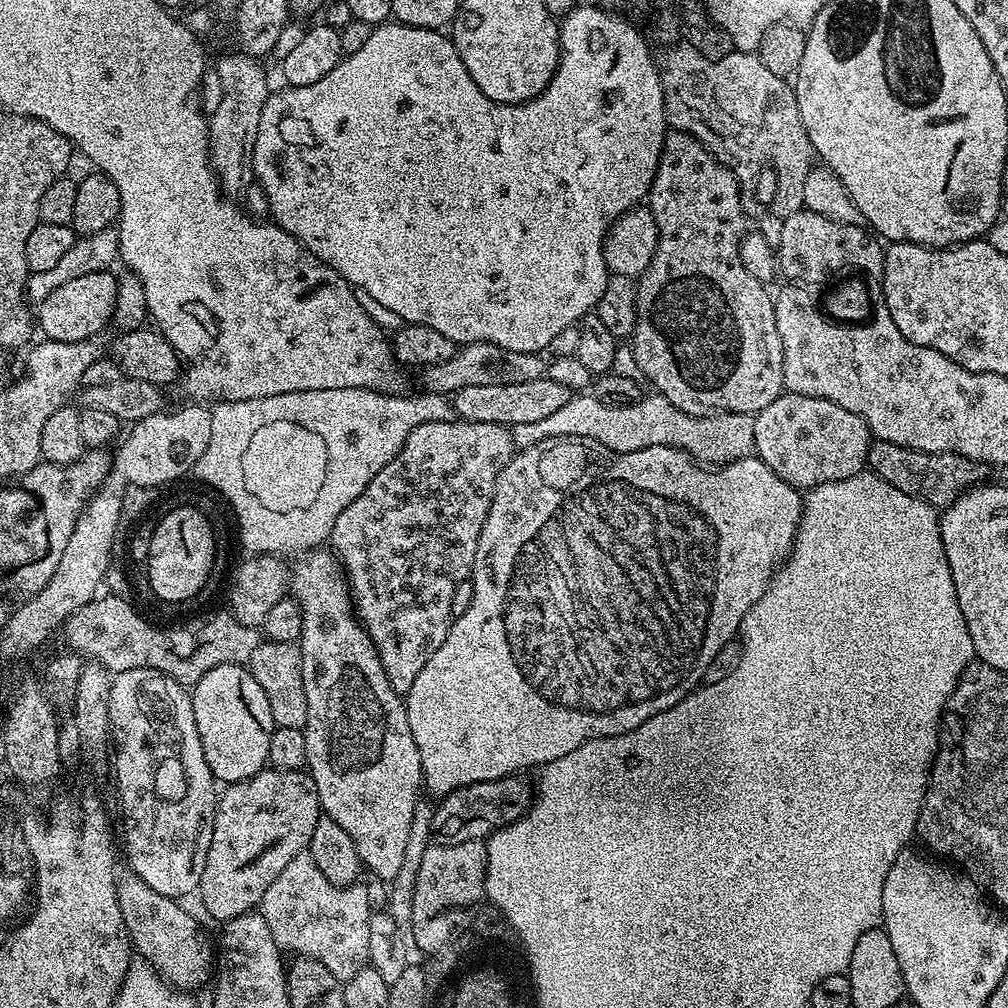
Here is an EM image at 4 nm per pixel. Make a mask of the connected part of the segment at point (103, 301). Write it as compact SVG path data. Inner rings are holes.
M108 270L85 274L52 290L45 300L38 304L39 331L41 328L47 339L58 342L82 342L99 337L100 331L113 319L116 306L118 280L111 274Z

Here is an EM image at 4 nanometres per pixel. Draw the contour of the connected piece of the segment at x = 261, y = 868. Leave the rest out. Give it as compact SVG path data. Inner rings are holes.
M269 767L263 772L254 774L245 780L239 780L236 784L229 784L219 793L218 803L216 806L216 817L214 818L214 830L210 838L210 850L206 854L206 866L202 870L202 878L198 889L198 897L204 903L204 908L219 922L227 922L238 918L238 914L246 914L253 911L259 905L260 900L266 894L266 886L270 886L270 882L274 882L274 878L278 878L278 874L282 874L282 870L286 870L286 862L290 862L300 852L305 851L310 842L310 838L314 834L314 826L318 826L322 815L320 799L318 798L318 790L314 786L312 777L307 771L290 769L280 769Z

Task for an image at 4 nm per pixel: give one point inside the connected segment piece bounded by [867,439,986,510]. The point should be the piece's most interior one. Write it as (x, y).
(940, 479)

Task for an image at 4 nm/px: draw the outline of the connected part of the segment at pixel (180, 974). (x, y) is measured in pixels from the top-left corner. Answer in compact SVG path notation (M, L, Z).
M130 870L117 879L116 898L131 947L135 951L137 948L173 989L196 990L192 988L202 987L207 980L209 983L214 972L214 948L208 945L199 922L180 905L183 903L158 894L158 890L150 890L150 886Z

